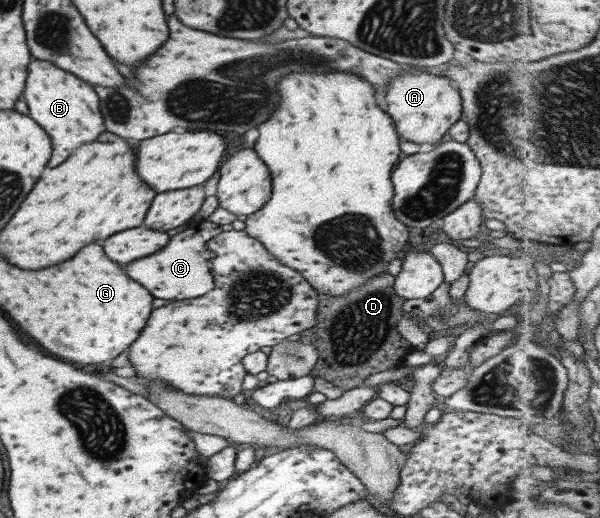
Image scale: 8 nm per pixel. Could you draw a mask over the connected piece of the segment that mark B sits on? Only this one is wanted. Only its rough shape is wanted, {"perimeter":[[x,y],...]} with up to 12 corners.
{"perimeter":[[29,61],[21,99],[47,167],[105,131],[92,85]]}

